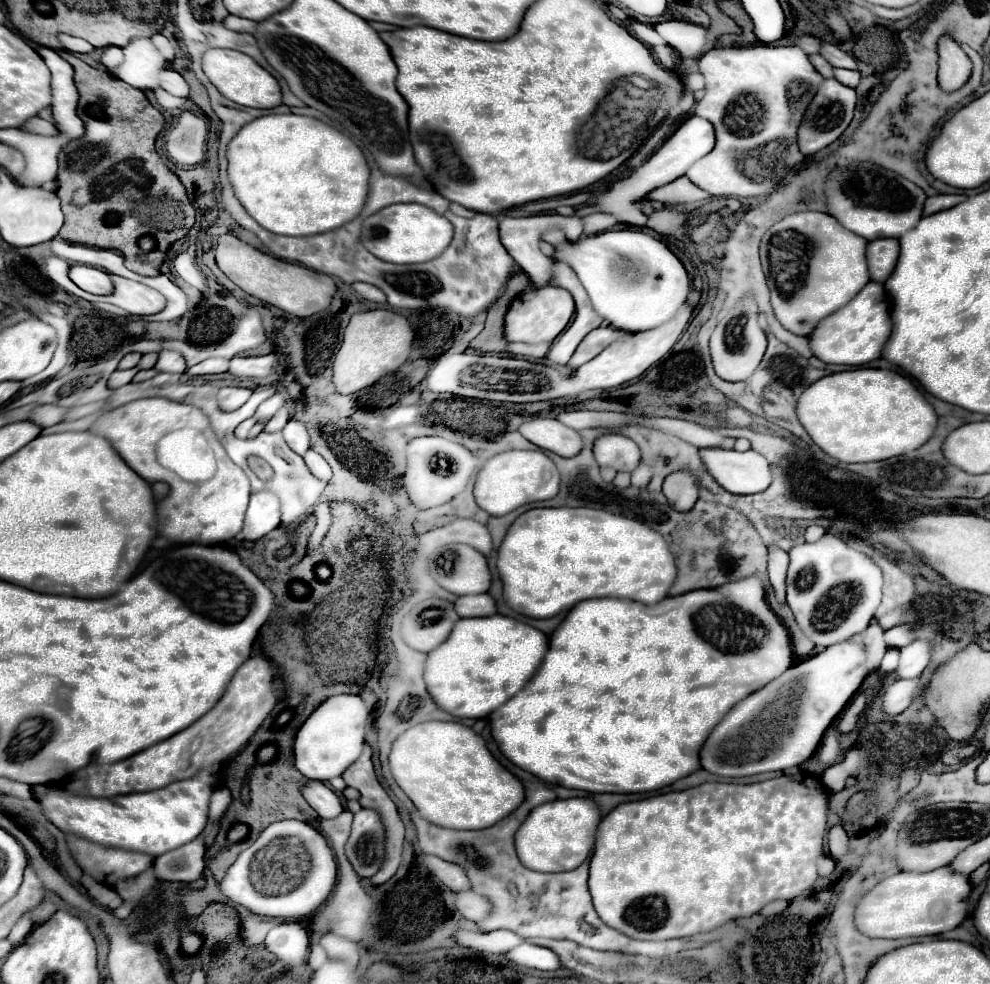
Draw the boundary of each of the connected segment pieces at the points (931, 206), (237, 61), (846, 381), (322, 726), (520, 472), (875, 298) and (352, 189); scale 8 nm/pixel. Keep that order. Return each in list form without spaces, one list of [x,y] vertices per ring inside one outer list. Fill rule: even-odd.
[[[935,195],[927,199],[927,209],[923,211],[923,215],[933,215],[937,211],[945,211],[951,209],[955,205],[959,205],[961,201],[965,201],[965,195]]]
[[[209,49],[203,55],[203,71],[205,71],[207,79],[219,89],[219,93],[225,95],[227,99],[235,101],[237,105],[257,107],[257,109],[273,109],[273,107],[281,105],[281,87],[279,87],[277,79],[269,71],[265,71],[255,59],[251,59],[249,55],[245,55],[241,51]]]
[[[853,369],[833,373],[803,391],[797,415],[811,439],[843,463],[883,461],[925,445],[937,429],[937,413],[913,381],[891,369]]]
[[[335,695],[323,701],[317,711],[301,725],[301,731],[295,737],[295,767],[307,777],[315,781],[329,781],[339,777],[349,765],[353,765],[365,741],[365,725],[371,711],[363,703],[359,695]]]
[[[505,451],[491,457],[483,465],[477,475],[473,495],[479,507],[489,515],[507,515],[521,505],[553,499],[559,493],[559,487],[561,475],[555,463],[543,451]]]
[[[871,281],[863,289],[863,293],[859,293],[859,297],[851,301],[851,305],[845,305],[843,309],[839,309],[839,313],[827,317],[827,321],[823,321],[819,329],[815,329],[809,341],[813,355],[819,357],[821,361],[859,367],[883,357],[883,349],[891,337],[891,331],[893,331],[893,321],[891,321],[887,291],[883,285]]]
[[[265,115],[247,123],[227,147],[229,181],[247,213],[267,231],[289,237],[319,235],[359,217],[369,195],[369,165],[363,151],[335,127],[303,115]]]

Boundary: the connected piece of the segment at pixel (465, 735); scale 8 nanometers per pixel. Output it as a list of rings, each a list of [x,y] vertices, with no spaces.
[[[427,721],[407,729],[393,743],[389,767],[397,785],[415,803],[421,815],[449,829],[487,829],[511,815],[525,799],[523,783],[489,753],[485,739],[471,727],[455,721]]]

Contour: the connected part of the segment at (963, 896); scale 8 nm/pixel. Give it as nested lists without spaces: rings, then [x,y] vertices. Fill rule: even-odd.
[[[939,867],[935,871],[927,873],[909,873],[901,871],[893,877],[887,877],[879,885],[875,885],[857,905],[855,911],[855,923],[861,933],[867,937],[883,937],[883,939],[901,939],[901,937],[923,937],[923,935],[941,935],[945,931],[951,931],[959,927],[971,913],[973,905],[969,903],[971,897],[971,881],[963,873],[955,873],[953,869]]]

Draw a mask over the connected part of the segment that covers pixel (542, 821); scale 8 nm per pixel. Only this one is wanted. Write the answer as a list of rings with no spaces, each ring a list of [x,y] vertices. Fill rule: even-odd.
[[[573,797],[573,799],[557,799],[551,803],[543,803],[535,807],[527,821],[519,827],[515,835],[515,847],[523,865],[535,871],[573,871],[587,857],[593,855],[595,837],[601,823],[601,809],[589,797]]]

